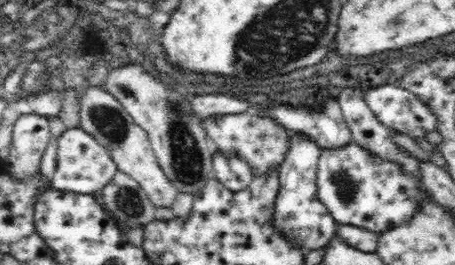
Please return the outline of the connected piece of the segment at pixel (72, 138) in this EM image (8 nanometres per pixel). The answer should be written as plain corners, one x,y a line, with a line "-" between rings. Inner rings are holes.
81,127
69,128
57,138
57,164
52,174
51,188
64,192
75,192
83,195
98,195
99,190
106,186
118,172
117,164
112,160
111,154
90,133

